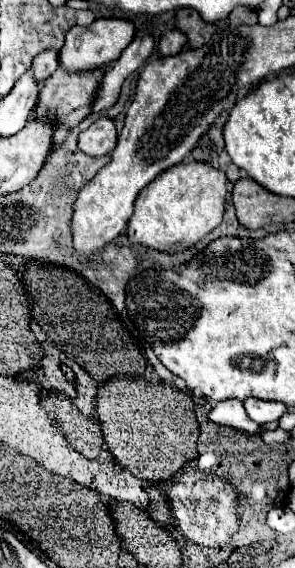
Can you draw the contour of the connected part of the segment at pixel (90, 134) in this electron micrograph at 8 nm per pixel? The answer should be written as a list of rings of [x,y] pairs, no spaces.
[[[98,118],[90,128],[80,132],[78,136],[78,148],[84,154],[96,154],[104,156],[110,154],[116,146],[116,126],[110,118]]]

